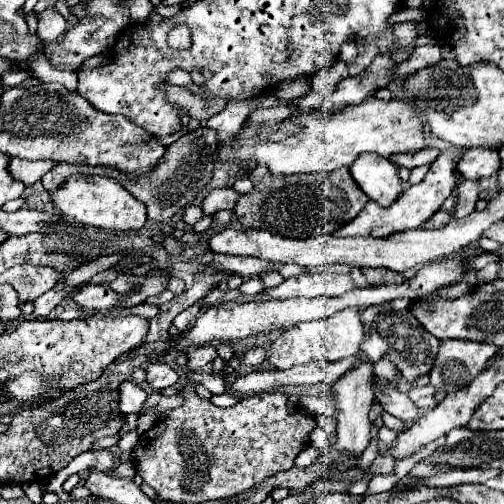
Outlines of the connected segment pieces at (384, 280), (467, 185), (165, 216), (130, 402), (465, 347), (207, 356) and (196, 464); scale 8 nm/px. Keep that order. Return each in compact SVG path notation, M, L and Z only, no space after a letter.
M366 269L364 271L370 285L388 285L388 283L404 283L404 273L396 273L390 269Z
M462 179L458 187L458 203L454 209L454 217L466 217L474 211L474 205L478 201L478 181Z
M202 127L198 133L192 135L182 135L178 141L166 147L164 159L160 159L152 171L144 173L140 179L132 179L132 175L116 171L114 167L90 167L90 165L70 165L70 163L58 163L52 171L48 171L42 177L42 185L48 193L56 191L60 185L64 185L72 175L102 175L116 179L128 193L132 193L136 199L140 199L146 209L148 209L148 219L158 221L158 223L170 223L174 215L178 215L184 207L196 201L200 191L208 185L212 179L212 169L214 169L214 159L218 151L218 141L216 133L208 127Z
M124 381L120 385L120 413L122 415L128 415L128 413L138 413L140 407L144 405L146 401L146 391L140 389L136 383L132 381Z
M446 339L440 345L436 367L430 373L430 383L444 393L466 387L496 355L498 347L478 341L452 341Z
M202 345L202 347L192 347L188 351L188 367L192 371L196 369L202 369L204 365L208 365L210 361L214 361L218 357L216 353L216 347L214 345Z
M194 385L180 387L178 395L184 397L184 405L158 419L132 449L134 467L144 483L172 503L228 499L268 475L288 471L298 453L310 445L310 433L316 427L314 415L300 405L290 411L288 395L280 391L244 397L226 409L200 399Z

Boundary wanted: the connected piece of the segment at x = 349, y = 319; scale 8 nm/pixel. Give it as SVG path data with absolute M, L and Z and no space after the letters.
M356 307L342 309L330 317L296 323L286 329L274 343L268 353L268 361L276 369L290 369L294 365L310 363L310 361L340 361L354 355L364 341L364 325L360 321L360 311Z

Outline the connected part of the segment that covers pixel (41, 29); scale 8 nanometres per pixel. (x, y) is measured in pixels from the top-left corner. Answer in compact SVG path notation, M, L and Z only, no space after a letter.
M52 7L38 13L38 35L44 43L58 41L60 35L66 31L66 19Z

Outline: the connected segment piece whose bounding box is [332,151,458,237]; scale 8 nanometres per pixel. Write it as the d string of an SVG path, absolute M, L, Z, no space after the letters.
M444 151L442 155L438 155L438 159L432 163L430 171L426 173L424 181L420 181L418 185L408 187L400 199L396 199L396 203L392 203L392 207L380 207L378 203L368 201L366 207L344 227L340 227L338 231L334 231L332 235L336 237L356 237L356 235L368 235L368 237L388 237L392 233L398 231L406 231L406 229L416 229L420 227L426 219L430 219L444 203L444 199L450 197L454 185L456 185L456 151Z

